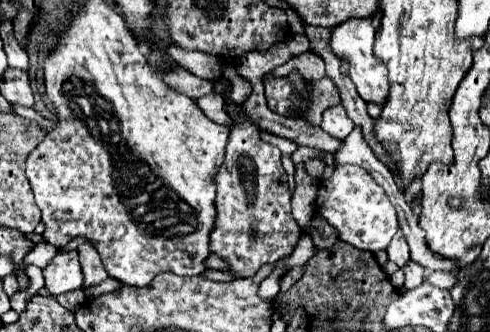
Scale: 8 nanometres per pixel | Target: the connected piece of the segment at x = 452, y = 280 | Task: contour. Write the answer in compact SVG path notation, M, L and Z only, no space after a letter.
M435 271L425 281L431 283L431 285L435 285L435 287L439 287L439 289L449 291L457 283L457 277L453 273L447 273L447 271Z

